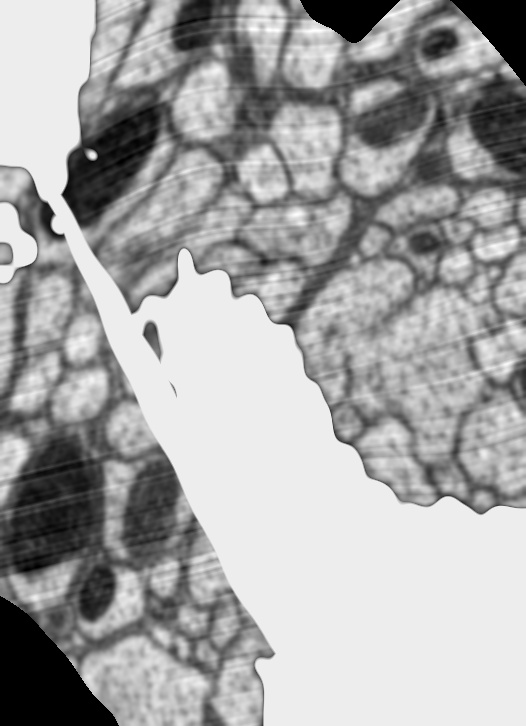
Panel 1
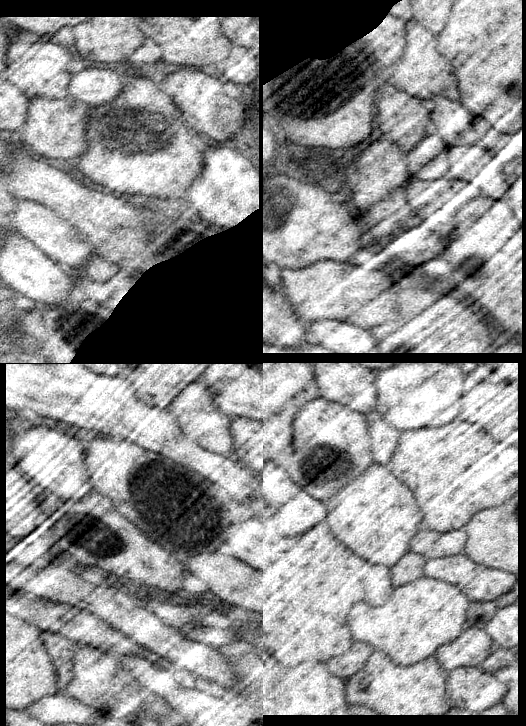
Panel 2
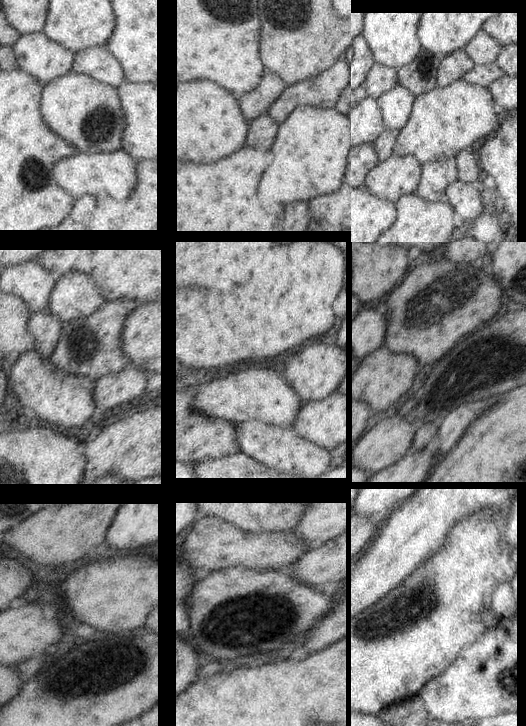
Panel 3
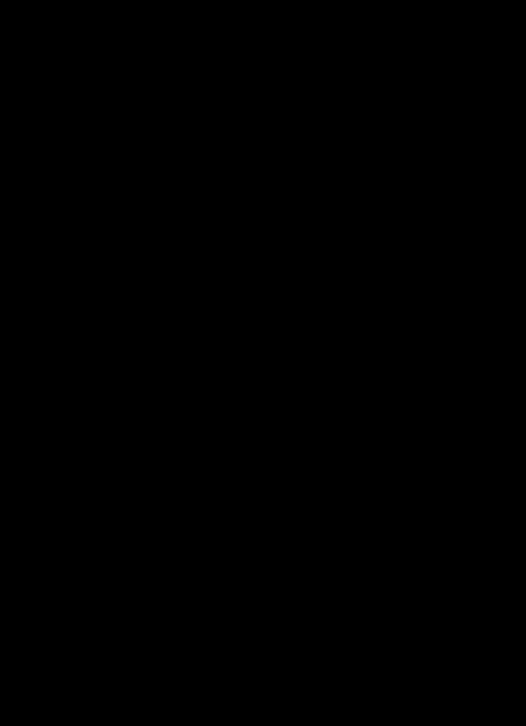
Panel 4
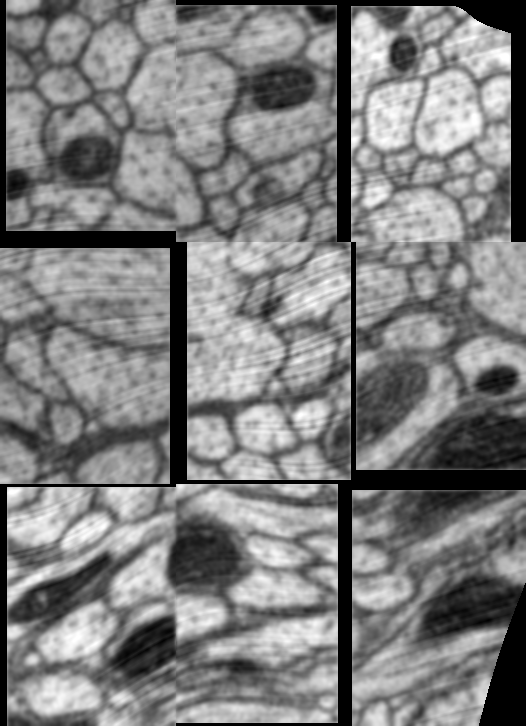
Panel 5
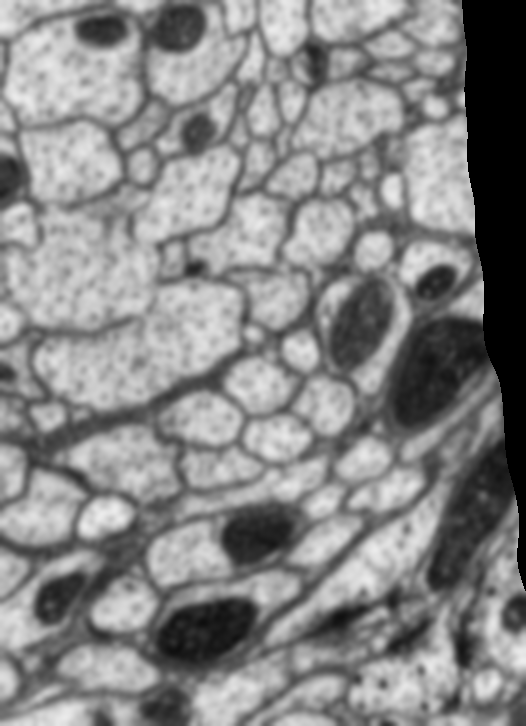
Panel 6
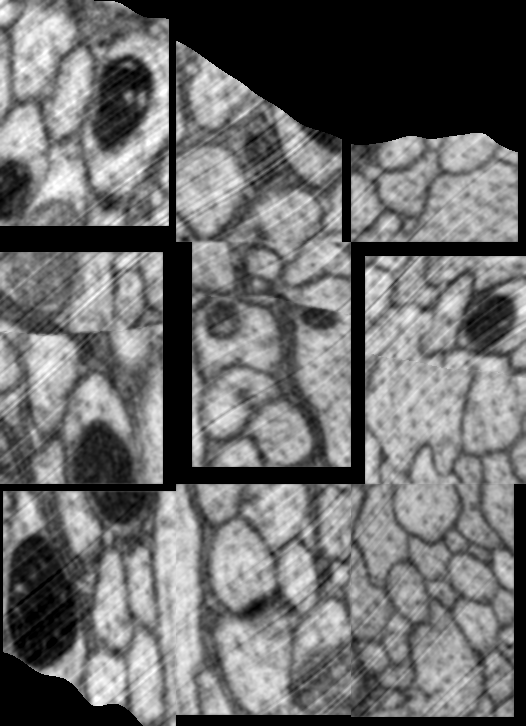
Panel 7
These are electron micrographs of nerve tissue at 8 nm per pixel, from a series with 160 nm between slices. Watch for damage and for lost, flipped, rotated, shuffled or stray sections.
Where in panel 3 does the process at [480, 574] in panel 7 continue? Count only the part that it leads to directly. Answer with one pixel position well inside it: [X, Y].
[363, 125]

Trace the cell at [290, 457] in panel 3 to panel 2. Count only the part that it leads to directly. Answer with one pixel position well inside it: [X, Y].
[192, 407]

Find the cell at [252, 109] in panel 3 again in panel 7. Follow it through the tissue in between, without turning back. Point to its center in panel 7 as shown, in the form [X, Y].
[496, 470]

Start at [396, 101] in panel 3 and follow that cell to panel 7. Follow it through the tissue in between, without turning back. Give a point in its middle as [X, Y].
[477, 620]

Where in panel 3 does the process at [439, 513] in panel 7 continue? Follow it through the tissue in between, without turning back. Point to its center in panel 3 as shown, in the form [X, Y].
[310, 154]

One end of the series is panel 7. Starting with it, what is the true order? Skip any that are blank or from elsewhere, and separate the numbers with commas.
7, 2, 5, 6, 1, 3

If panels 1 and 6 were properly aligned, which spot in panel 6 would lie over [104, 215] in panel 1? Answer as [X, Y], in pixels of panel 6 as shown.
[215, 597]

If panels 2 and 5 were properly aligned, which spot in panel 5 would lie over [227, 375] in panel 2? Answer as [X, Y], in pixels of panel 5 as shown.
[205, 426]

